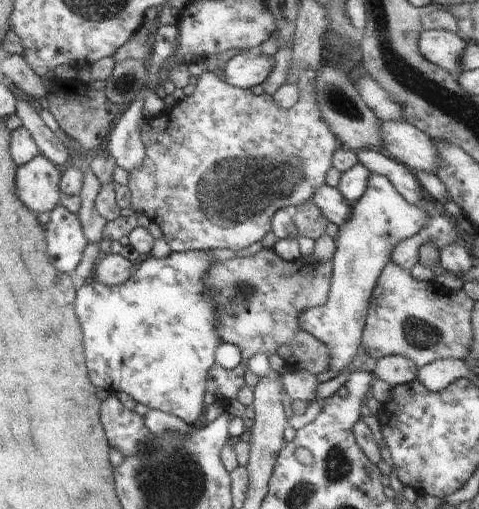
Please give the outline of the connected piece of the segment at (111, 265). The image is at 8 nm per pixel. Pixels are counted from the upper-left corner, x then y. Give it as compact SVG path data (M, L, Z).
M104 254L94 269L95 281L106 286L121 286L135 273L135 265L121 254Z

